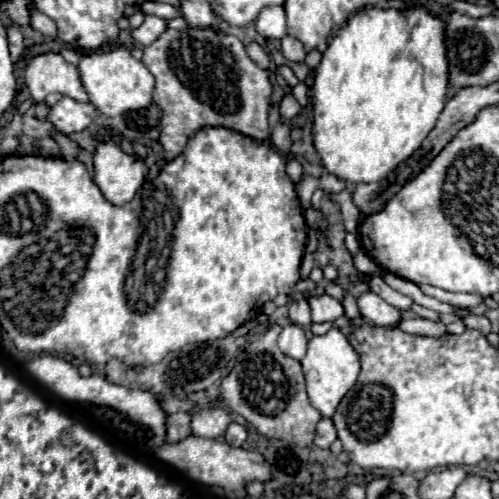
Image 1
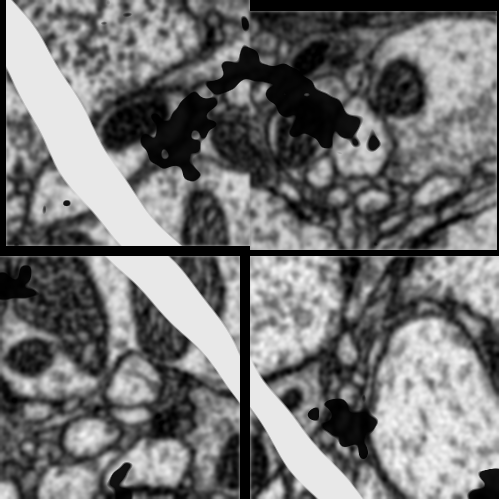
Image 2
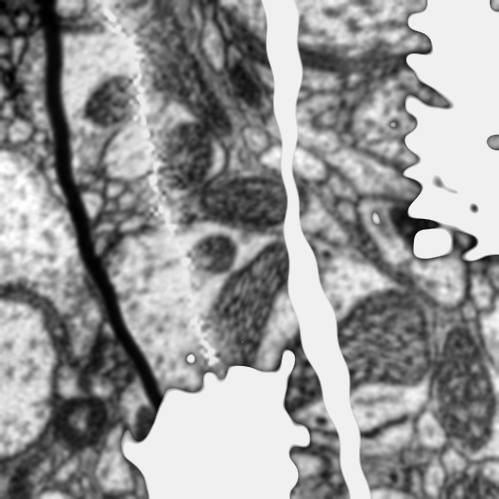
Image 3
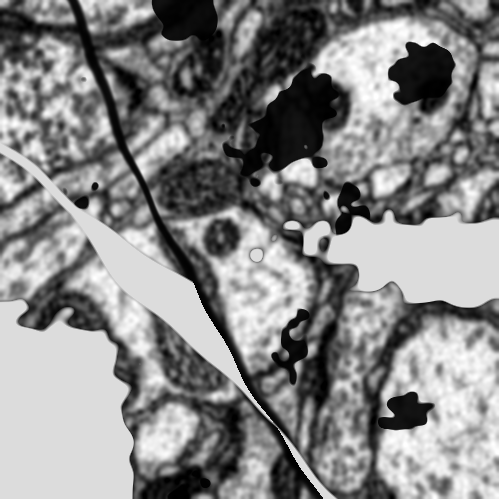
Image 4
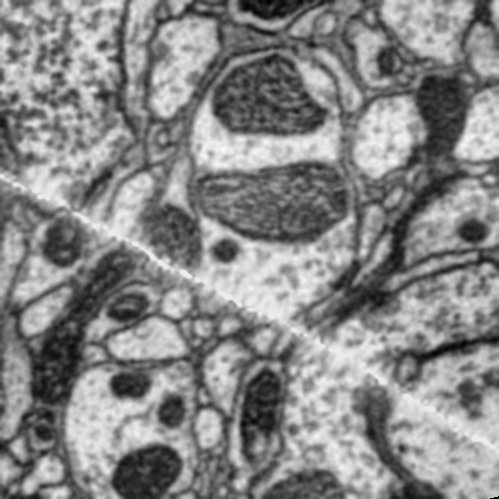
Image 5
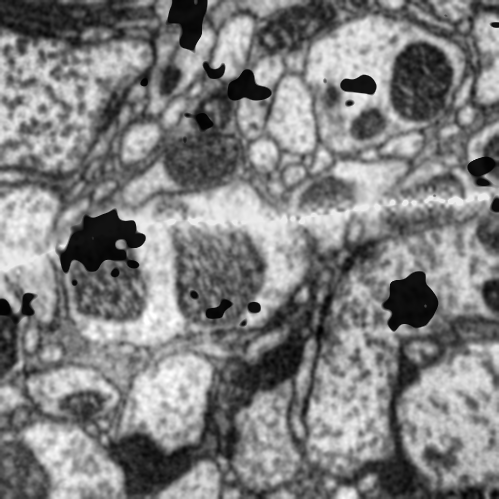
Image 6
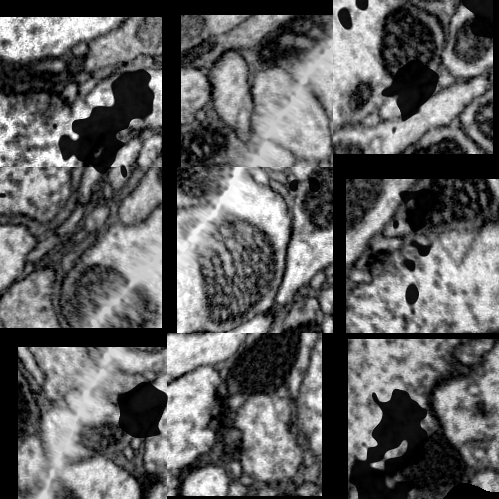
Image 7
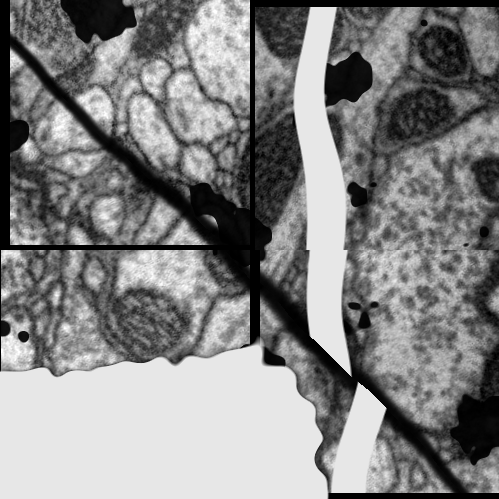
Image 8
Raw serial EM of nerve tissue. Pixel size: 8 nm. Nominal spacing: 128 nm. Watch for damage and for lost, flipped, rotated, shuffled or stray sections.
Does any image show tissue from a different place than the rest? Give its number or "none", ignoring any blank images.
none

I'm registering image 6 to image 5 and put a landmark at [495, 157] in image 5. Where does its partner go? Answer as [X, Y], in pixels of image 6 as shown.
[220, 487]

